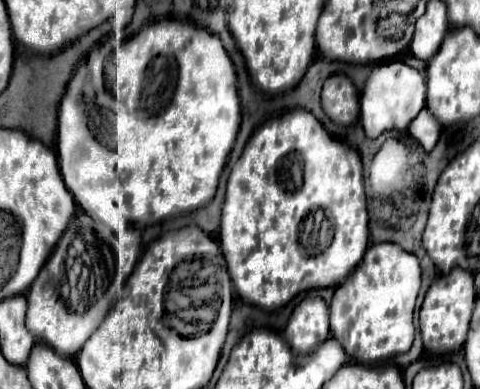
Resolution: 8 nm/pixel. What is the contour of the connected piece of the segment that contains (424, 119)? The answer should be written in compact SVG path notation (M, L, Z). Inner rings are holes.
M423 108L409 124L409 134L423 146L425 152L431 152L433 146L437 144L439 140L439 132L441 132L441 126L439 122L429 114L427 108Z

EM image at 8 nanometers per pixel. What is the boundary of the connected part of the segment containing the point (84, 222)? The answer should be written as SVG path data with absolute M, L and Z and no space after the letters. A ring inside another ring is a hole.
M77 210L73 216L73 222L67 226L67 232L59 240L51 258L47 260L47 264L43 266L43 270L39 272L39 276L35 278L35 282L27 292L29 332L39 342L49 344L61 356L77 354L85 344L85 340L103 322L111 304L117 300L117 290L123 288L123 282L135 268L135 262L139 258L139 248L141 248L139 230L127 228L127 230L121 230L117 236L109 228L103 228L101 224L93 222L87 214ZM67 246L69 246L69 252L67 252ZM63 302L75 312L71 312Z

